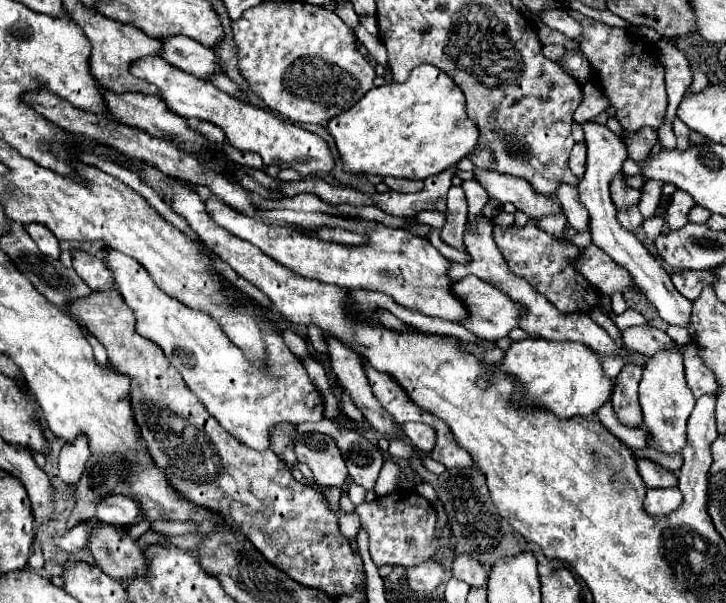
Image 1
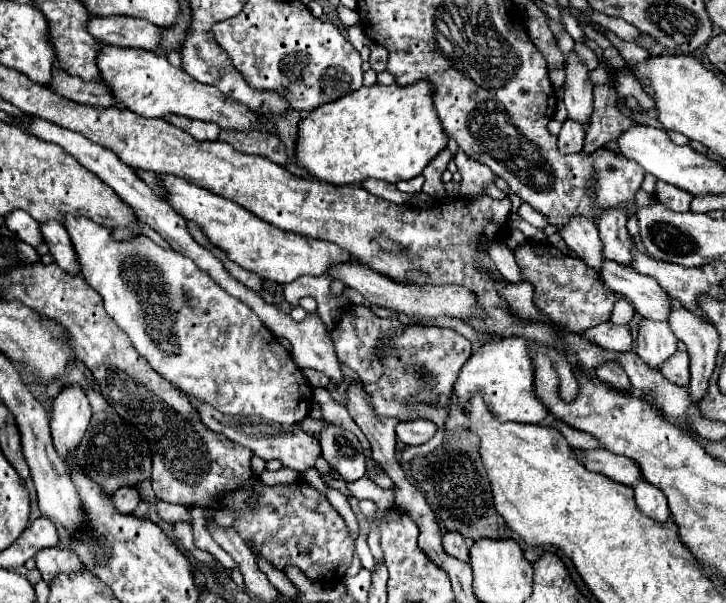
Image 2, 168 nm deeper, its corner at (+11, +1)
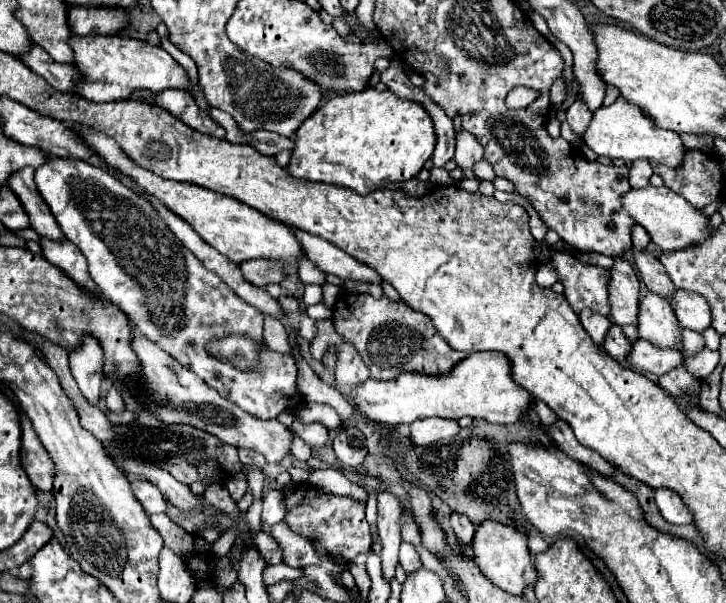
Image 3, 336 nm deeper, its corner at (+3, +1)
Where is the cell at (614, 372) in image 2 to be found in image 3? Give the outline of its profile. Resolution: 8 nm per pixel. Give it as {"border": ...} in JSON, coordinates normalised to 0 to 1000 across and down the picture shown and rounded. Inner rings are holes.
{"border":[[[843,541],[843,547],[837,547],[837,561],[832,567],[832,580],[837,590],[843,590],[848,600],[862,600],[862,594],[868,590],[871,580],[871,567],[857,554],[854,541]]]}

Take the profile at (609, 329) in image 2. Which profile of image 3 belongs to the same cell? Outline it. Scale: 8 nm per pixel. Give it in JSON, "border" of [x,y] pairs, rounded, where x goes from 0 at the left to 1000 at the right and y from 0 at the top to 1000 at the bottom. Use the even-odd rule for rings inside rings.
{"border":[[[802,514],[802,517],[799,517],[799,534],[802,534],[804,547],[810,551],[810,557],[813,557],[824,574],[829,574],[832,564],[835,564],[837,547],[840,547],[840,541],[843,541],[840,527],[826,524],[826,521],[815,517],[815,514]]]}

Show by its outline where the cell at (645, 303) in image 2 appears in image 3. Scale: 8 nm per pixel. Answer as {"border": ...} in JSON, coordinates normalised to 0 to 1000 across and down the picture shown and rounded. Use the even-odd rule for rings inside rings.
{"border":[[[931,478],[923,491],[923,507],[928,511],[937,541],[950,544],[956,551],[967,551],[970,544],[978,541],[975,501],[970,501],[964,488]]]}

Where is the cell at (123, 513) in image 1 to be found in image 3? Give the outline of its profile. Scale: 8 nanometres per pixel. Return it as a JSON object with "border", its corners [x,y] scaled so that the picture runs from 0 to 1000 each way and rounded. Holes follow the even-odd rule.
{"border":[[[185,796],[182,803],[182,816],[187,823],[187,829],[196,836],[196,842],[201,846],[201,852],[215,852],[215,849],[229,849],[229,833],[226,823],[220,819],[220,813],[215,813],[215,806],[209,806],[209,799],[204,796]]]}

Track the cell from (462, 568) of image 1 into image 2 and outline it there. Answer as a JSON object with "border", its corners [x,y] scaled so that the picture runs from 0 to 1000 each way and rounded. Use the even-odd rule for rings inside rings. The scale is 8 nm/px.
{"border":[[[617,879],[609,892],[609,902],[612,902],[612,912],[614,919],[636,929],[636,932],[645,932],[645,905],[642,905],[642,892],[634,886],[634,882],[623,882]]]}

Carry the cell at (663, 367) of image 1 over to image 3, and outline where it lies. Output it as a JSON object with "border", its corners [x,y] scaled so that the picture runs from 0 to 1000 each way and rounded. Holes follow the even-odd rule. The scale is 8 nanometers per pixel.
{"border":[[[893,484],[882,501],[879,521],[879,554],[884,564],[898,567],[901,574],[920,577],[920,580],[939,580],[939,547],[926,521],[926,511],[909,488]]]}

